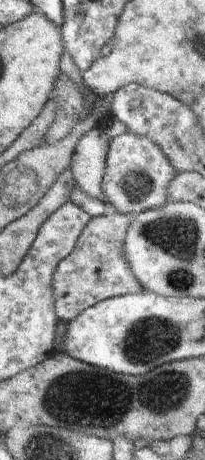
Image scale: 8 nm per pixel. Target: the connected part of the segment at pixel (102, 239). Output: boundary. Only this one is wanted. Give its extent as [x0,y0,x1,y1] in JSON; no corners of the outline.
[51,213,145,323]

